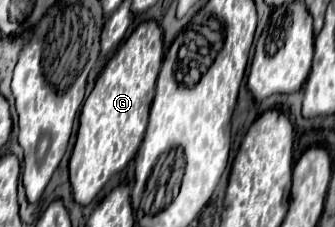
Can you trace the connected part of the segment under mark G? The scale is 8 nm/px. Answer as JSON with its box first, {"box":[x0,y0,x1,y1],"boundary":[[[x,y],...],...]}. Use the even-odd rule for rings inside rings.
{"box":[69,21,163,205],"boundary":[[[143,21],[109,59],[83,103],[79,131],[69,161],[71,189],[79,205],[89,205],[109,177],[121,171],[137,153],[147,127],[155,81],[163,59],[163,31],[155,21]]]}

